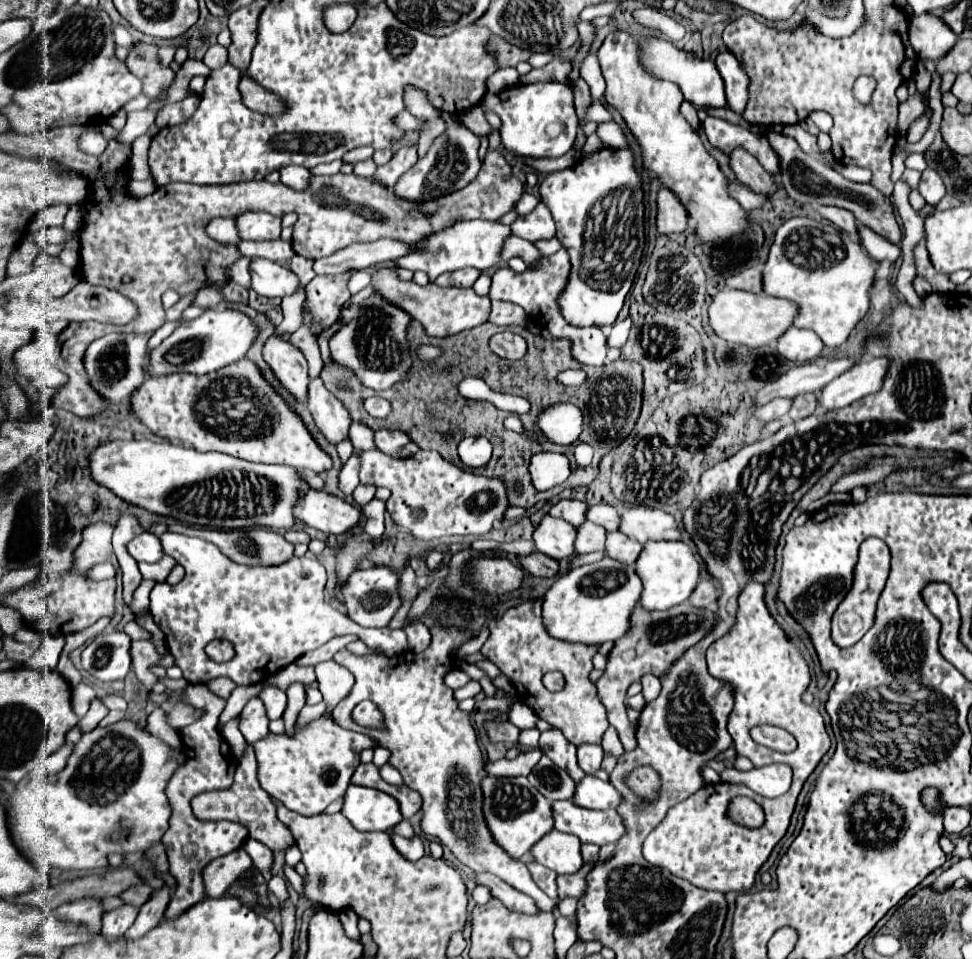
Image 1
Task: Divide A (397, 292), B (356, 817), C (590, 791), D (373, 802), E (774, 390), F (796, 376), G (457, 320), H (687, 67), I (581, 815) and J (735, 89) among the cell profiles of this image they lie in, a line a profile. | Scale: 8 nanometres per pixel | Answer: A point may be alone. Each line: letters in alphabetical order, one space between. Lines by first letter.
A G
B D
C
E F
H
I
J

